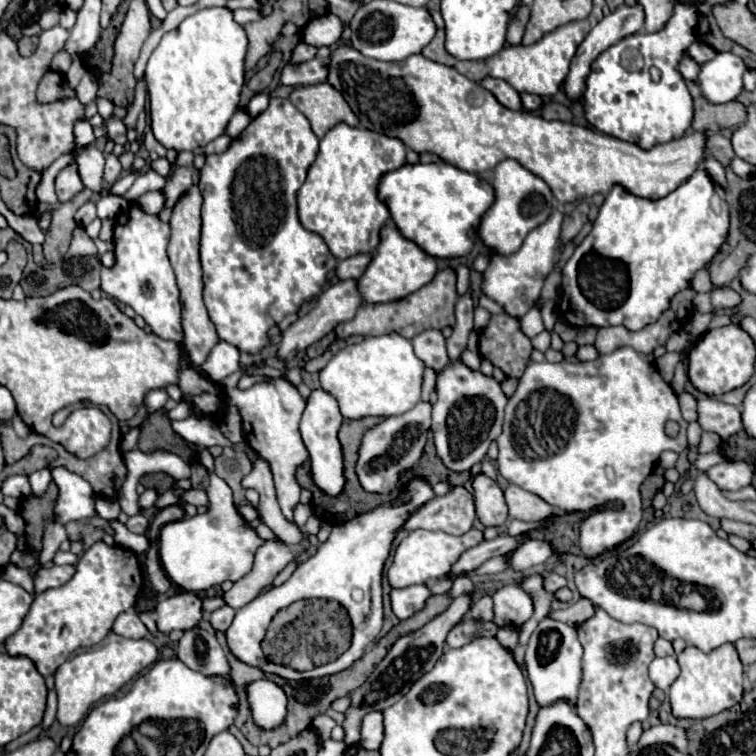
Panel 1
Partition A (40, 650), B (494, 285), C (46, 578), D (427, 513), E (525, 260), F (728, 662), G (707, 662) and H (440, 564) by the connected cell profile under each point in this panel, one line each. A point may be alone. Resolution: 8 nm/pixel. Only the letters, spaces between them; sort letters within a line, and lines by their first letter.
A
B E
C
D
F G
H

